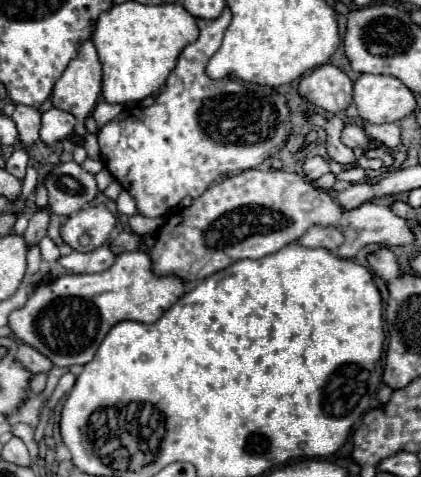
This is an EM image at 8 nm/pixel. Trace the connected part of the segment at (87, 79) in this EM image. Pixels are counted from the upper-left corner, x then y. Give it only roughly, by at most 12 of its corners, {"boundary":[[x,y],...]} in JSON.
{"boundary":[[84,42],[52,90],[52,104],[76,116],[75,134],[86,132],[102,92],[102,66]]}

